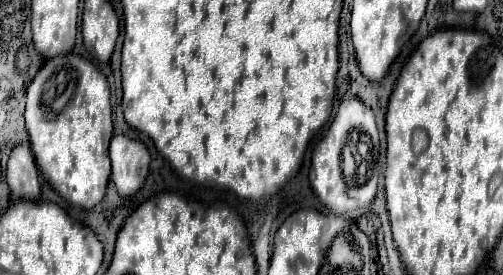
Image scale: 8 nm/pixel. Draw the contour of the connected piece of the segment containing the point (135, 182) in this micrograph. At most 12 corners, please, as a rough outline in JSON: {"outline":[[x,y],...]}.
{"outline":[[126,135],[110,143],[112,181],[122,197],[146,181],[148,149]]}

